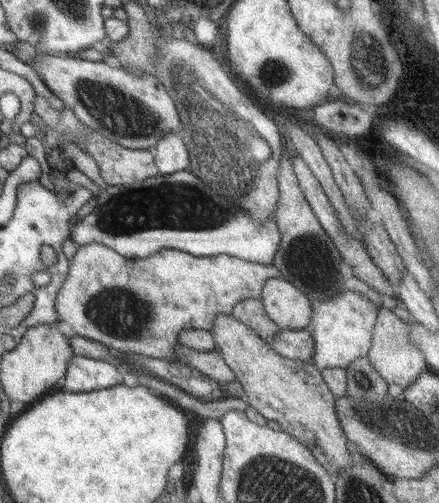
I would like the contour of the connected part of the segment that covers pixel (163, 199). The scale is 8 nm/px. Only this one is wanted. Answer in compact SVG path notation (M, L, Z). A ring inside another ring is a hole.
M192 172L158 173L142 181L118 185L112 198L100 198L92 213L72 227L76 246L103 244L125 258L147 258L164 249L192 256L234 256L247 262L270 265L280 244L280 229L275 217L256 221L246 209L218 196Z

